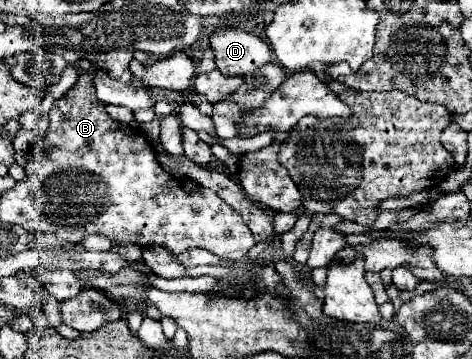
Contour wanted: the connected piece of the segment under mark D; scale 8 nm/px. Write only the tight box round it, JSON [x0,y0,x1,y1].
[211,29,271,77]

